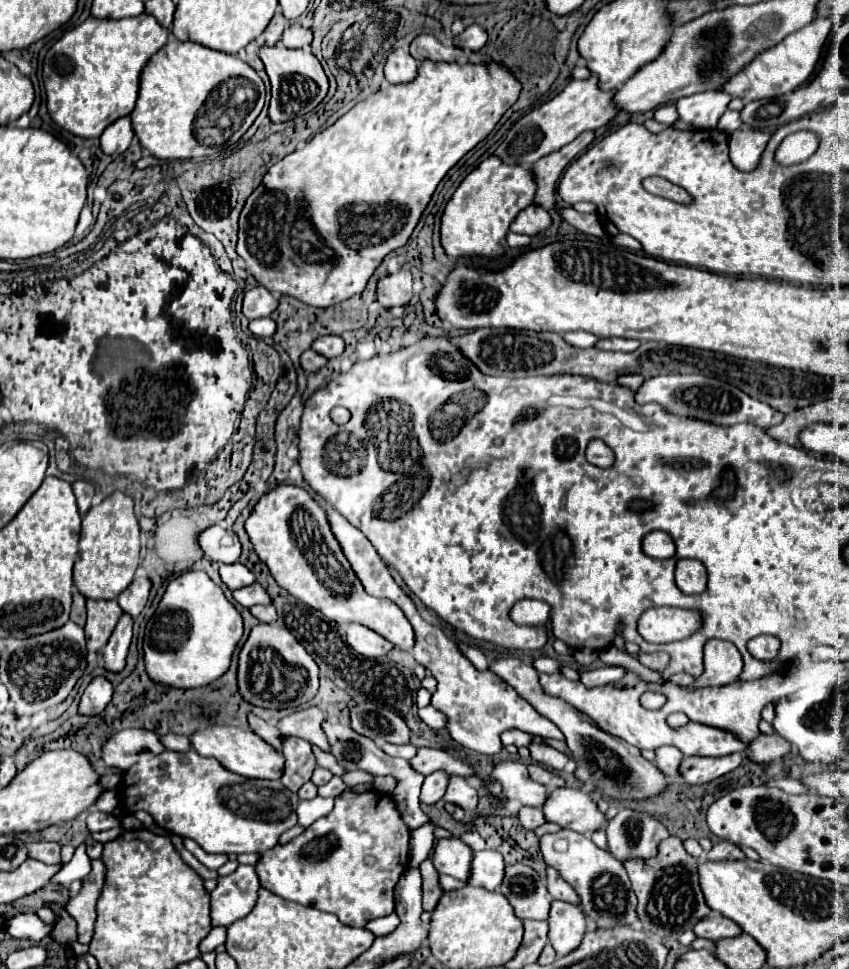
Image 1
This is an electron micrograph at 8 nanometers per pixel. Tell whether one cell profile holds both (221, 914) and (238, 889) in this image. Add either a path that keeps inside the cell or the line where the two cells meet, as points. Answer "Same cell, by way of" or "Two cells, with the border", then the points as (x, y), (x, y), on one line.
Same cell, by way of (234, 902)

